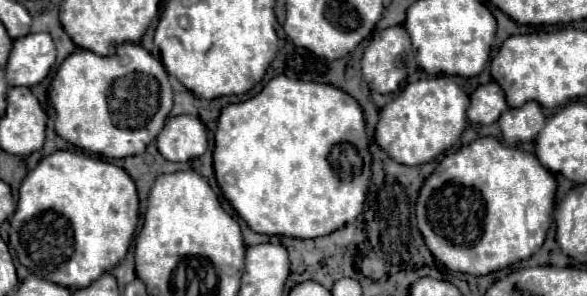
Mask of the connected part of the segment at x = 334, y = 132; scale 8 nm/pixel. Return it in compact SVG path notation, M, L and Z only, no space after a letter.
M287 75L273 77L255 97L227 105L221 111L213 159L223 195L255 233L297 239L323 237L353 223L363 211L371 177L371 153L359 103L333 85L291 79Z

